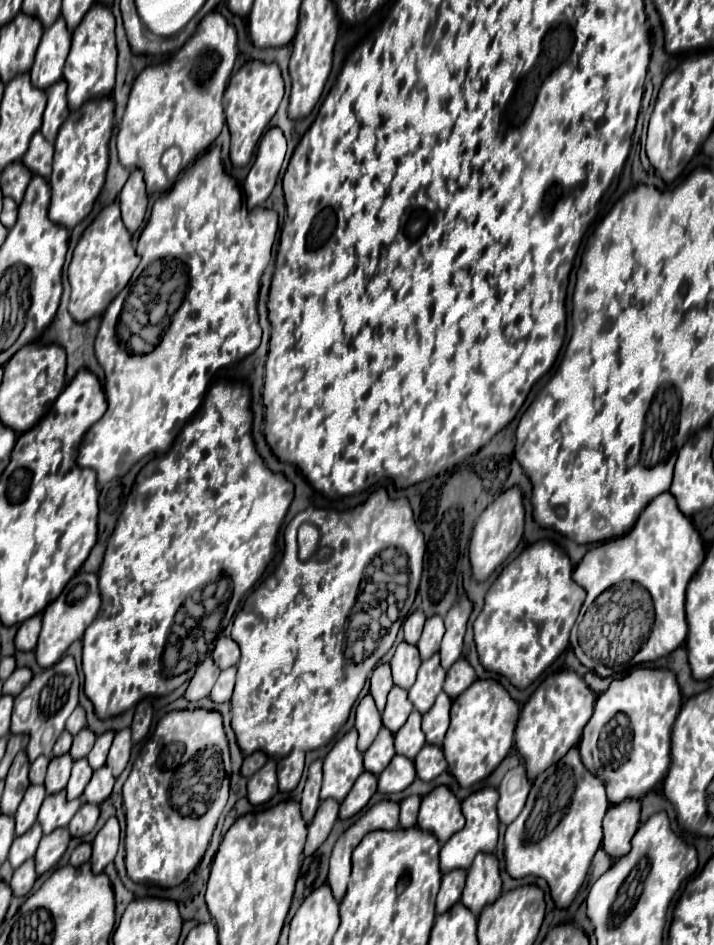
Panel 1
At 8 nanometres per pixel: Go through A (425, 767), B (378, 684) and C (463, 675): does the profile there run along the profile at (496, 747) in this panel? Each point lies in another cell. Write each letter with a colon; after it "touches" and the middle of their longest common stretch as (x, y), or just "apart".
A: touches (444, 758)
B: apart
C: touches (464, 691)

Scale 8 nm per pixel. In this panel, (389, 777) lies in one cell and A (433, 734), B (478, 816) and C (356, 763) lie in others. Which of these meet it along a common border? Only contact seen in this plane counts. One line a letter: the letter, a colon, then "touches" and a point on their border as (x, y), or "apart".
A: apart
B: apart
C: apart

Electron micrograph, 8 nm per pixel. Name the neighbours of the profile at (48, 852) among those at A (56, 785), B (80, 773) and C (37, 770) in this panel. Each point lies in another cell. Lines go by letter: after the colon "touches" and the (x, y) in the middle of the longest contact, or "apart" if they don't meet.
A: apart
B: apart
C: apart

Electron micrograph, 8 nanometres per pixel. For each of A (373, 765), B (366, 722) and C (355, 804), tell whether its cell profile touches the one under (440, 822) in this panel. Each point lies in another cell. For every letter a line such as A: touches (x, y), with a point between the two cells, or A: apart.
A: apart
B: apart
C: apart

